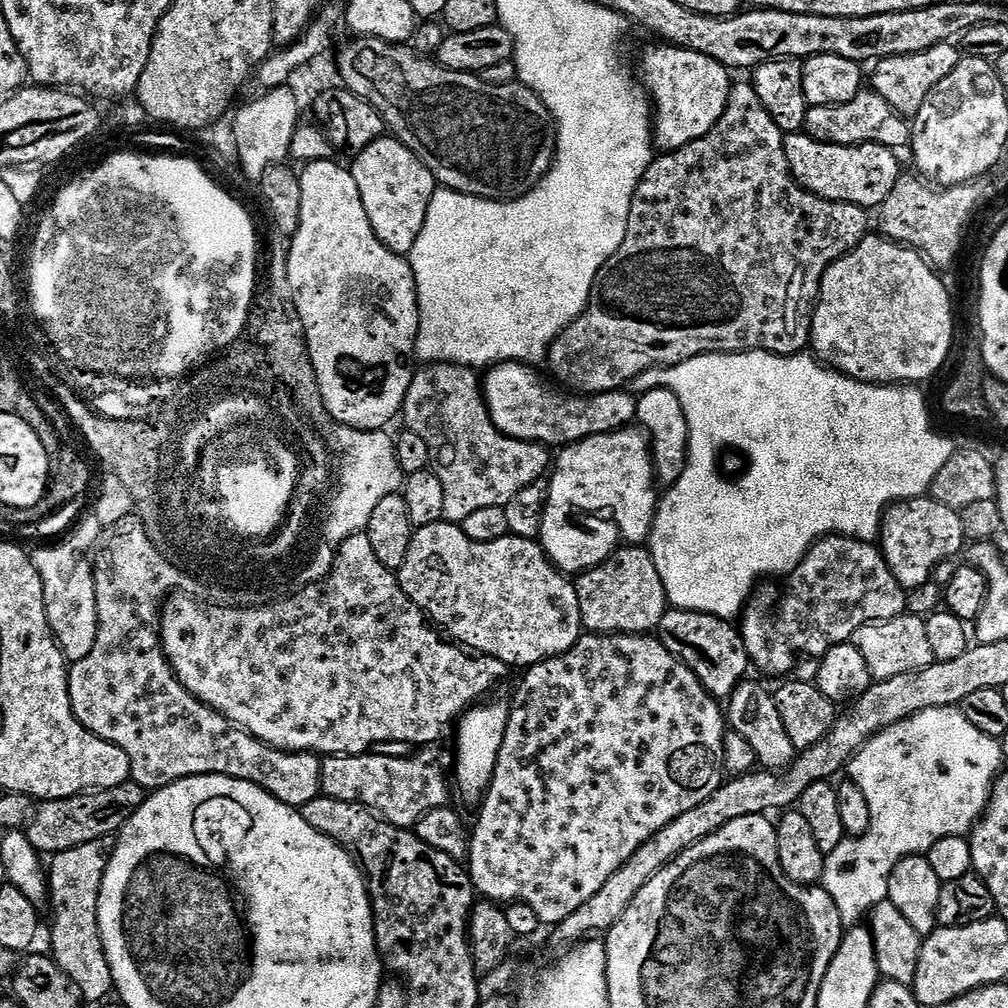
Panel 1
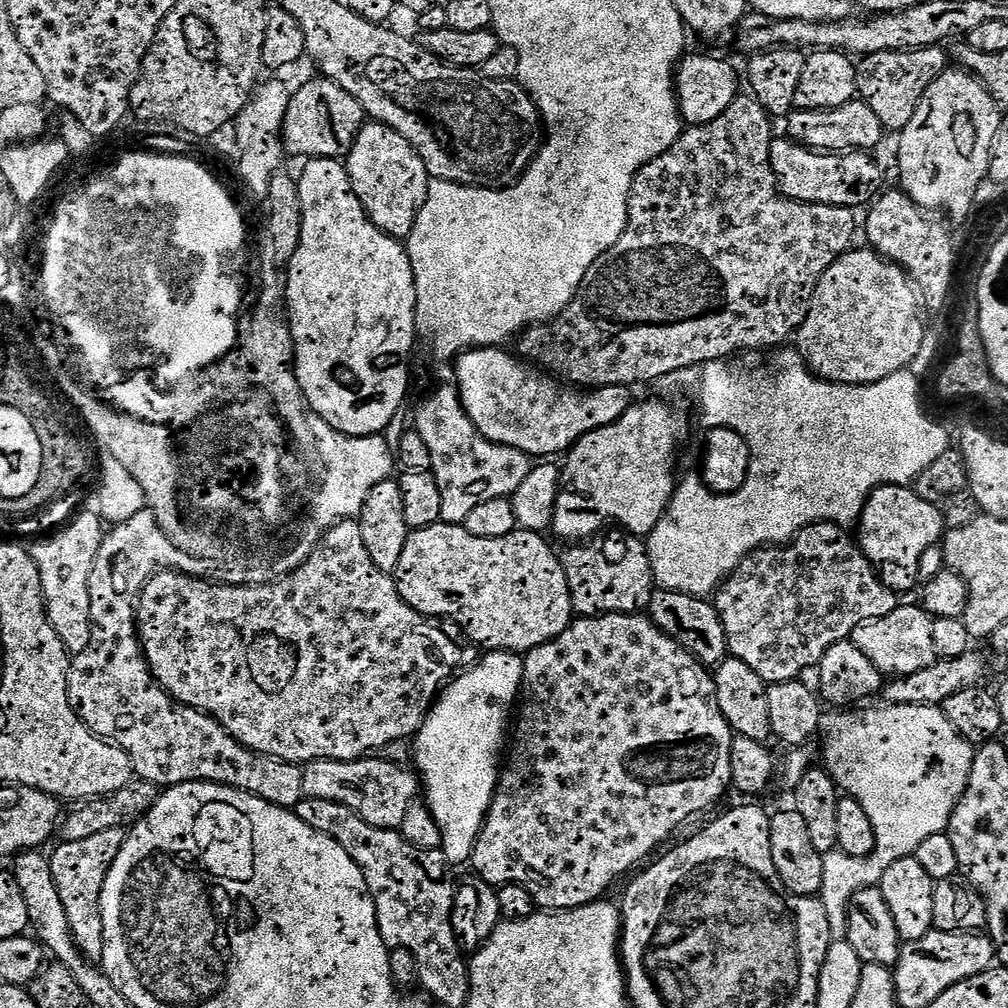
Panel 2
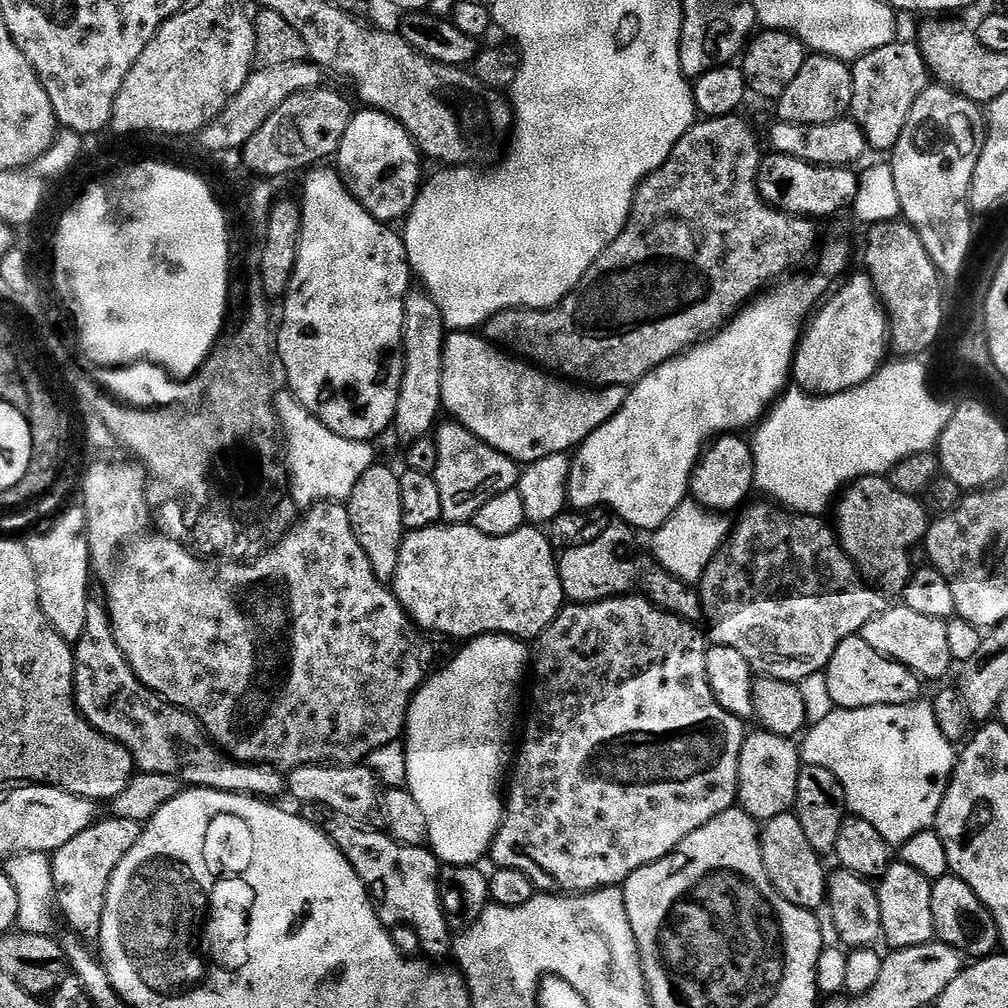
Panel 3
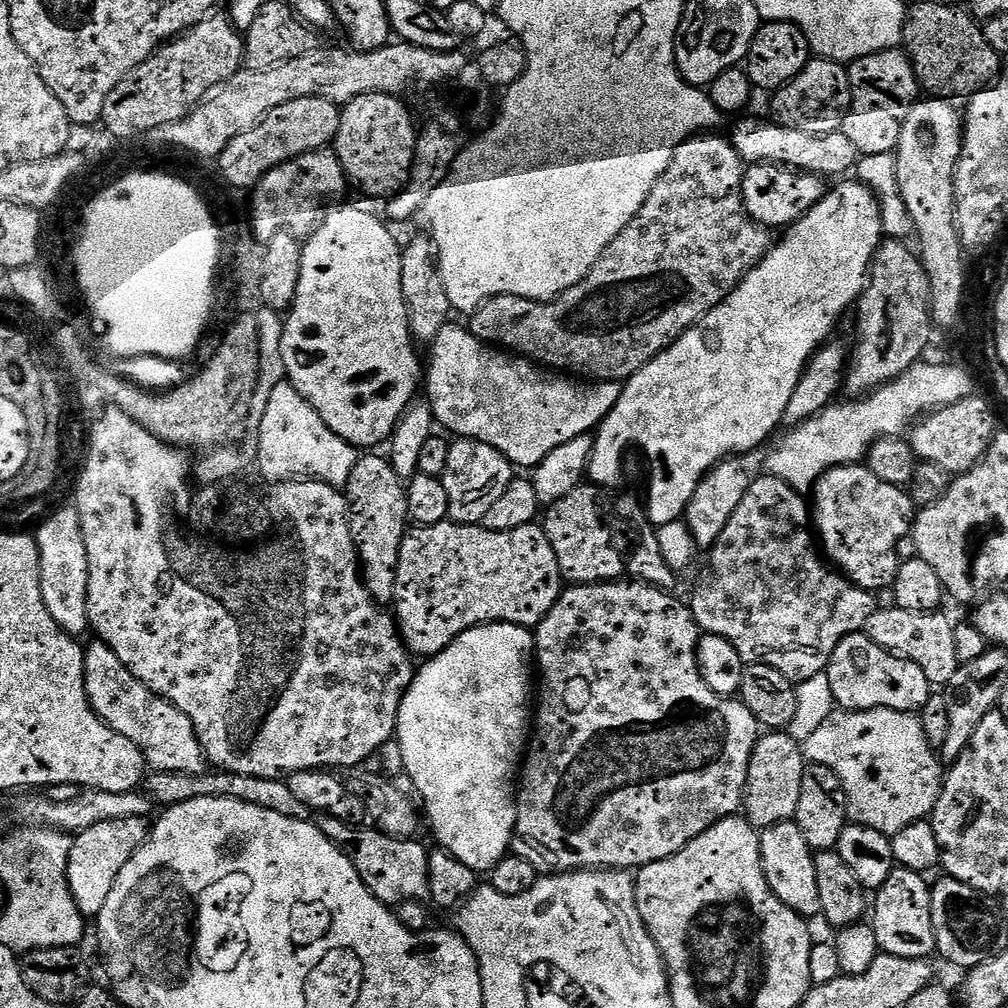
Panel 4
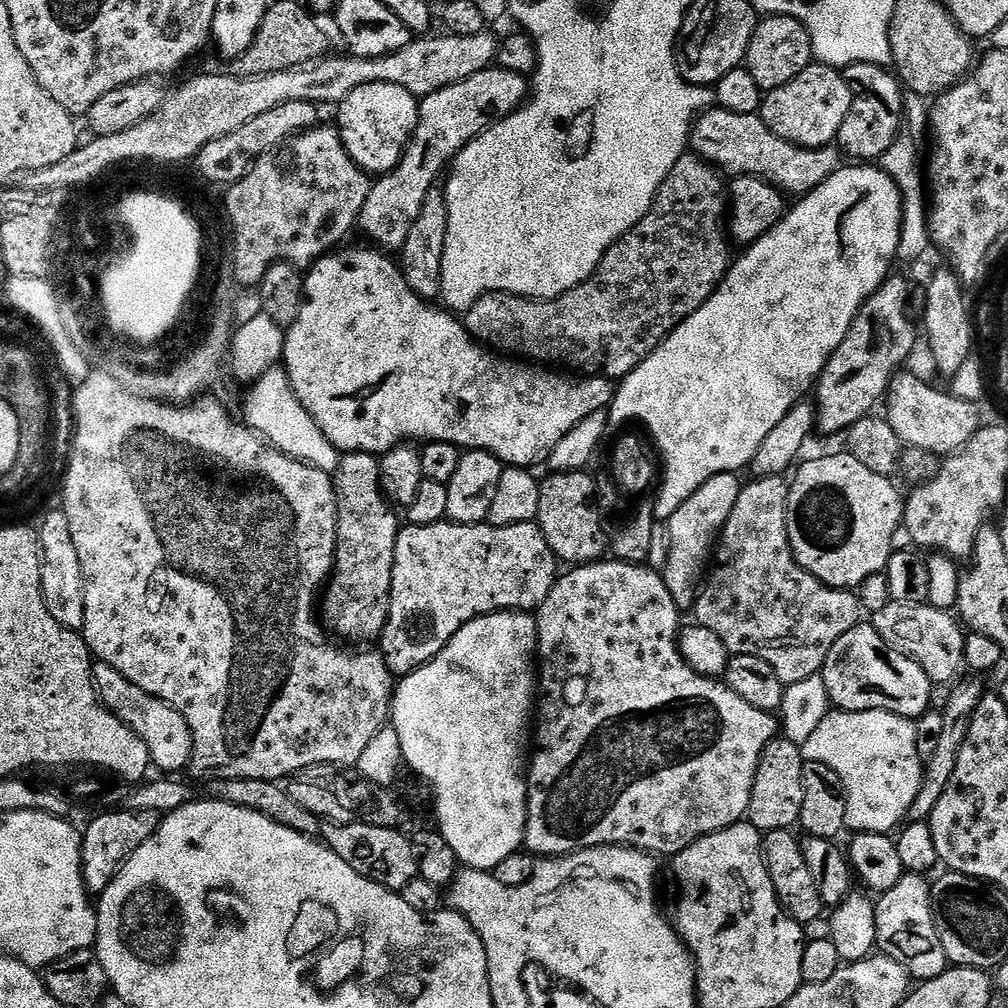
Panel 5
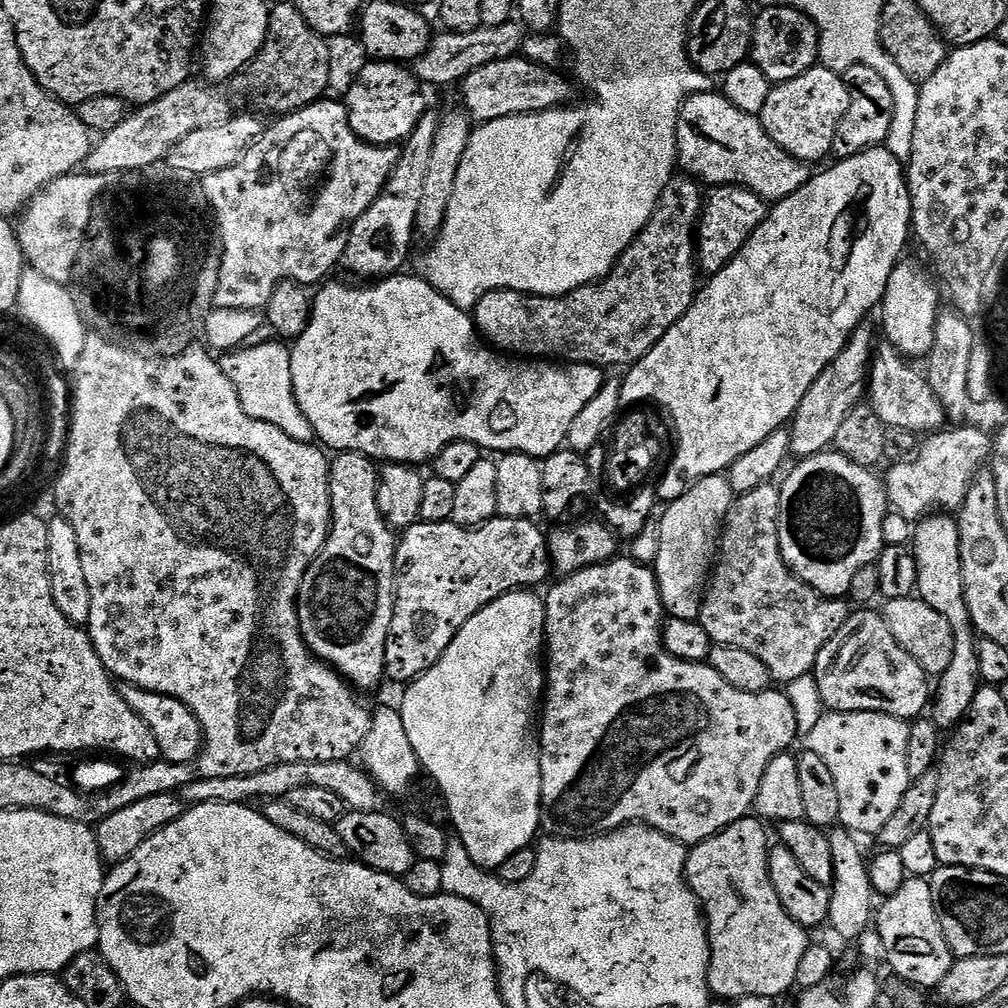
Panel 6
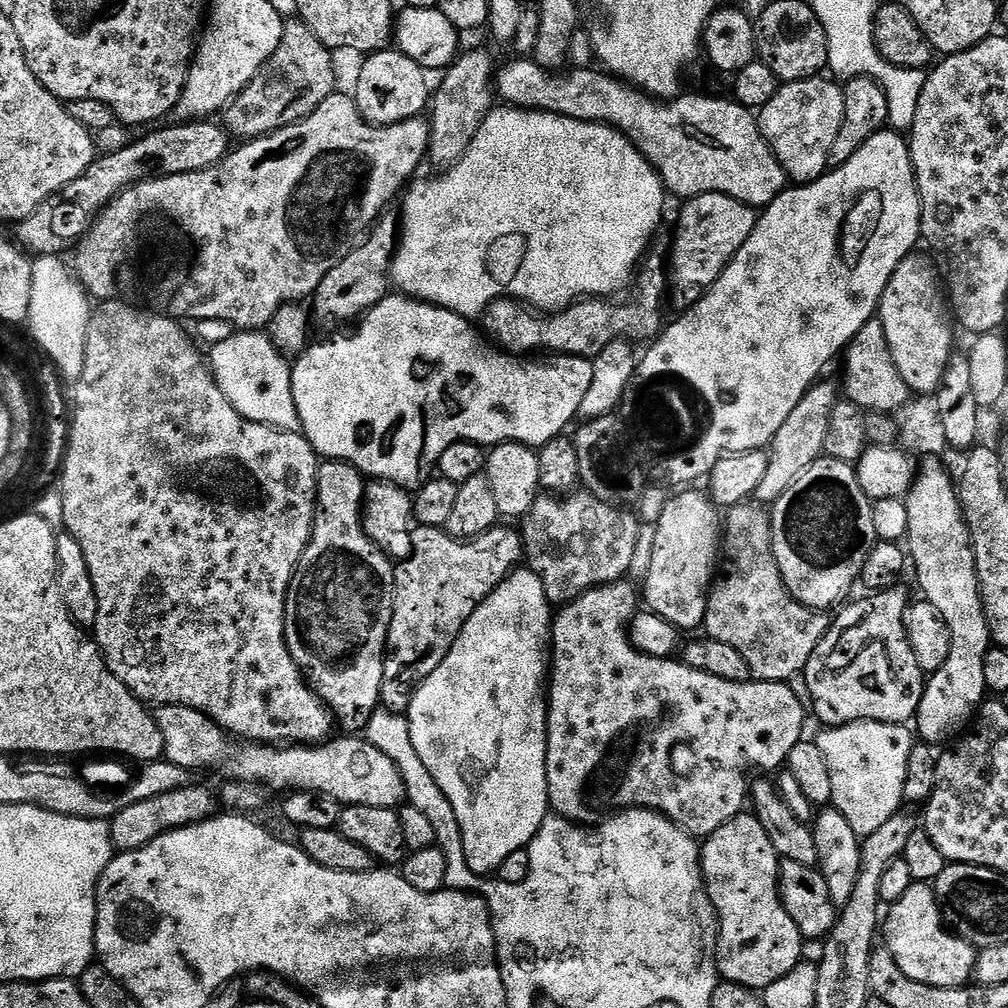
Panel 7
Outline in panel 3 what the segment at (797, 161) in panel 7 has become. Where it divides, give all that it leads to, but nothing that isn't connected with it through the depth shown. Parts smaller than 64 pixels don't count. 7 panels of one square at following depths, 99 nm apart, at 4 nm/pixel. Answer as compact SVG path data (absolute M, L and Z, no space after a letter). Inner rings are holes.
M809 55L802 62L802 70L794 82L782 90L780 99L775 101L775 119L782 124L825 124L847 117L852 106L854 82L851 67L845 61L833 56Z

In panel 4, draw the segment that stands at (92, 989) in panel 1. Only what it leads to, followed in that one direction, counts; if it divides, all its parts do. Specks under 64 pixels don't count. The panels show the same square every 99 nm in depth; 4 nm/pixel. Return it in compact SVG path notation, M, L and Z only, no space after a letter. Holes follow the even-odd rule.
M139 816L98 822L98 826L90 826L90 830L75 833L68 863L68 885L71 887L76 905L85 918L99 917L102 906L106 906L106 898L110 898L110 890L114 890L118 874L122 874L122 866L126 866L126 862L134 858L136 851L148 839L149 831L149 821Z

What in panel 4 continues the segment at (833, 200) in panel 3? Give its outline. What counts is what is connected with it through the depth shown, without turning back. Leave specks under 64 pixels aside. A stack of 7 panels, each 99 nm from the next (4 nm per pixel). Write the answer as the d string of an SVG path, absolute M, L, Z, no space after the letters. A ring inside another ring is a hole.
M749 164L744 169L742 182L744 205L756 224L769 230L787 230L822 202L826 193L824 184L812 172L797 172L780 164Z

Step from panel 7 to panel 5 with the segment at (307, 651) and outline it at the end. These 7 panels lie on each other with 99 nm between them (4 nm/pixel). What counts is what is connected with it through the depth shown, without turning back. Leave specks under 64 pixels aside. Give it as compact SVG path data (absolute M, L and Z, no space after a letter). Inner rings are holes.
M350 452L341 455L340 471L335 473L336 499L340 502L338 542L334 579L322 592L322 623L333 637L345 636L348 640L372 640L383 633L388 621L392 601L392 575L394 574L394 546L402 520L396 517L393 507L380 485L380 462L371 452Z

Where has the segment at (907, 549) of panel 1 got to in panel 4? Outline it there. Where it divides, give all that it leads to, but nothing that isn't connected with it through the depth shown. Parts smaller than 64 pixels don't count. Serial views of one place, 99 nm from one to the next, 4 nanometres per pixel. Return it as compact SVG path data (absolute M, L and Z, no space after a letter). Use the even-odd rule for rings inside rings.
M860 464L831 468L814 485L810 520L823 555L852 583L873 594L879 588L891 589L901 565L896 547L914 523L914 505L904 488L882 482Z

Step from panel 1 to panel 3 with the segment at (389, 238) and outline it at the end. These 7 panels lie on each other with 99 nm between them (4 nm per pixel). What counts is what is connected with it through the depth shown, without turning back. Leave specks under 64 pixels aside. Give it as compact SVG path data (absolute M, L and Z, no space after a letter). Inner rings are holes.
M364 106L353 115L346 134L342 134L342 146L336 152L334 164L345 188L374 219L400 222L412 211L422 187L420 160L422 153L412 135L393 116Z

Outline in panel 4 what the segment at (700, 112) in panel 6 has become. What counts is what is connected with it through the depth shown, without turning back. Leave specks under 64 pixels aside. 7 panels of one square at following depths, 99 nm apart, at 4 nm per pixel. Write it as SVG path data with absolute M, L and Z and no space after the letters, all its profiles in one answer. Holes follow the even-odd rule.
M740 120L736 124L736 129L730 132L730 139L734 150L738 150L738 154L743 158L745 165L780 164L784 168L790 168L797 172L812 172L813 175L821 178L829 178L828 176L840 176L836 178L847 177L844 175L847 172L849 175L855 169L858 159L854 142L850 142L850 138L846 138L846 134L842 130L815 136L814 134L806 134L800 130L783 128L781 124L775 122L767 124L764 120Z

